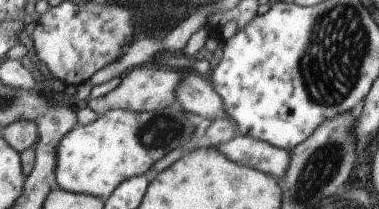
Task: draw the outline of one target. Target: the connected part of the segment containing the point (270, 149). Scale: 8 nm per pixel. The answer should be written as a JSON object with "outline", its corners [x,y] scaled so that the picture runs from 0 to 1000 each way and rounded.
{"outline":[[[623,641],[615,665],[570,708],[607,766],[715,833],[731,856],[744,856],[757,833],[765,785],[765,718],[654,646]]]}

